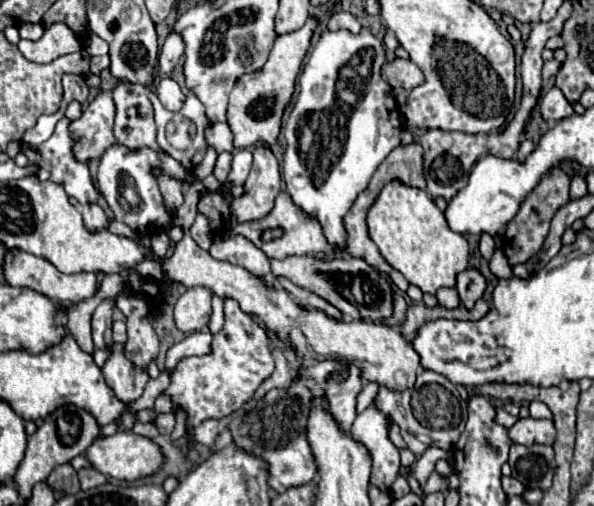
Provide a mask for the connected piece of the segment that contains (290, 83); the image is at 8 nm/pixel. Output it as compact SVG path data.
M309 17L301 29L279 35L263 69L237 79L237 85L229 95L229 109L227 109L227 123L235 135L233 139L235 149L247 149L261 143L271 147L277 143L285 107L291 103L291 97L295 93L295 79L301 71L303 59L311 45L311 35L317 29L317 25L319 25L319 19Z

